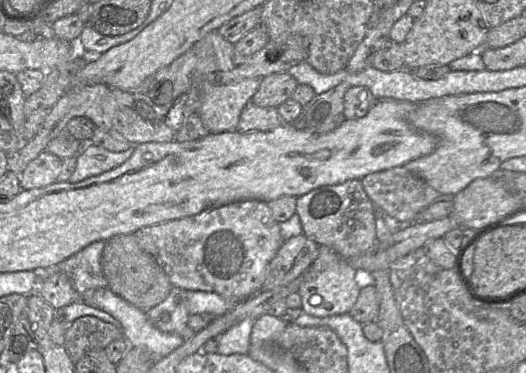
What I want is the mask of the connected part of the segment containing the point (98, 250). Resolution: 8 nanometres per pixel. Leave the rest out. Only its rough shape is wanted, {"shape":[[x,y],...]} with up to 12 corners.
{"shape":[[105,241],[93,242],[54,267],[33,271],[70,277],[81,296],[107,287]]}

